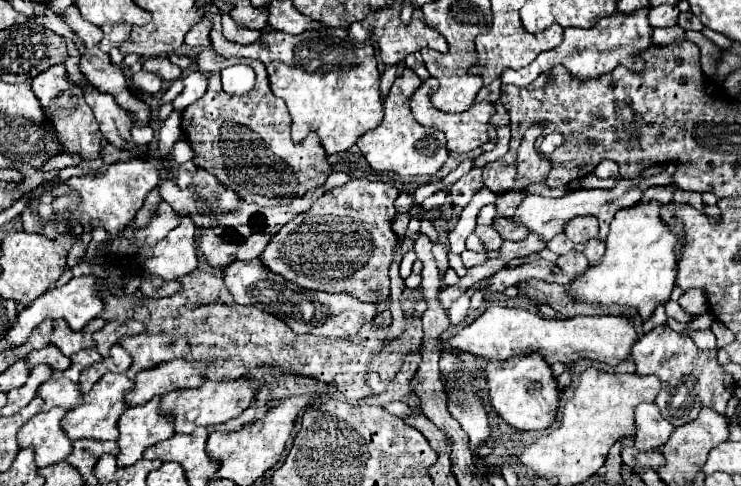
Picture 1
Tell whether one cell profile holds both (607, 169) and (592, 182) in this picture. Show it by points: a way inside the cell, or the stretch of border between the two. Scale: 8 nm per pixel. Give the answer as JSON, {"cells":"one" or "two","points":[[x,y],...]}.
{"cells":"two","points":[[593,173],[595,174],[595,176],[597,176],[597,178],[601,179],[620,178]]}

